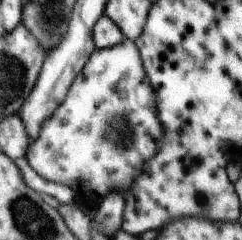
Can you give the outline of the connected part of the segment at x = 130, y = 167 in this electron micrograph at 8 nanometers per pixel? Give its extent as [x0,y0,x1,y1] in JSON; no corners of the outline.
[24,38,163,212]

